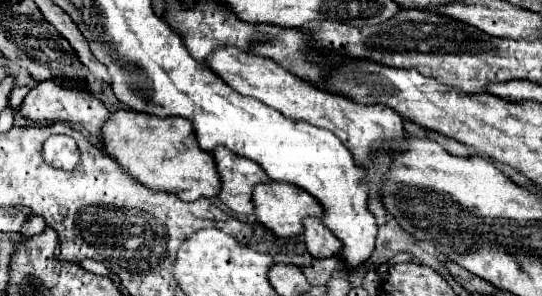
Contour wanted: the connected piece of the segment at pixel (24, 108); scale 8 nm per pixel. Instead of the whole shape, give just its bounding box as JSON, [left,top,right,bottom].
[17,81,109,141]

